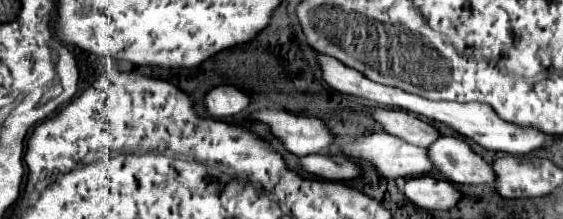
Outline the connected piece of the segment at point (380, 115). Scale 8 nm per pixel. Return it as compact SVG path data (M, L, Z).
M377 108L371 112L371 116L375 122L381 124L381 128L387 134L399 136L399 138L403 138L415 146L427 148L427 146L431 146L431 142L437 142L437 138L441 136L433 124L429 124L429 122L425 122L425 120L405 112L405 110Z

